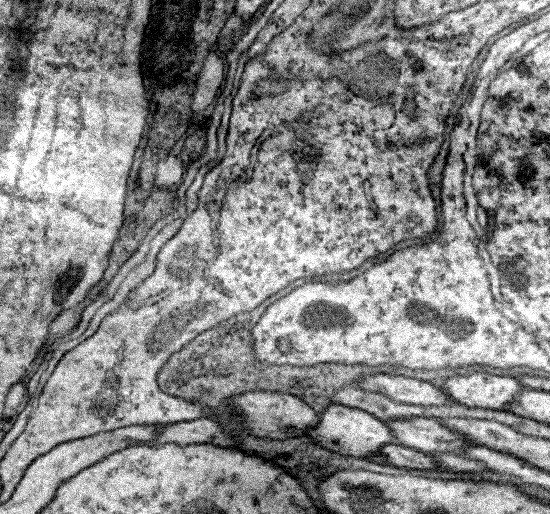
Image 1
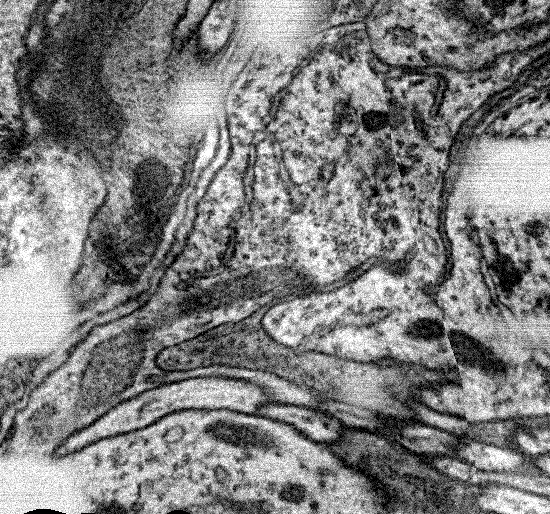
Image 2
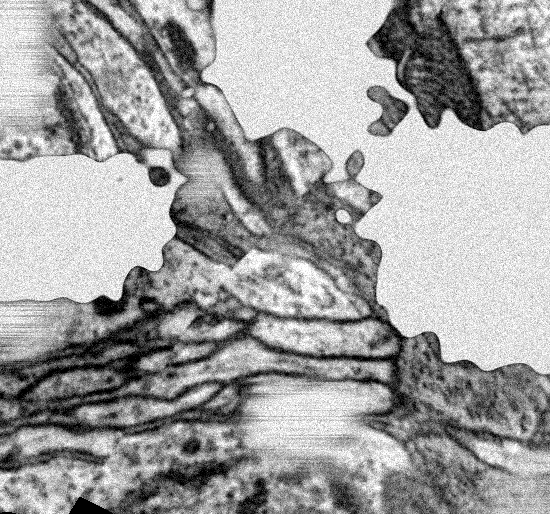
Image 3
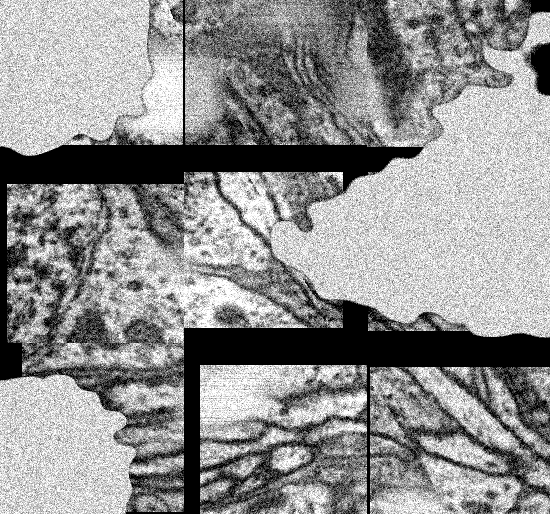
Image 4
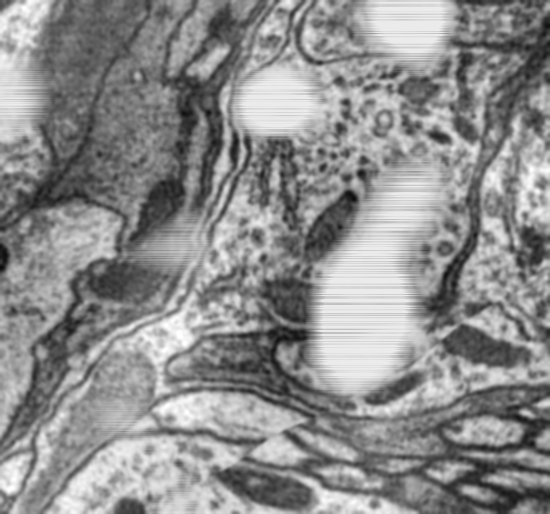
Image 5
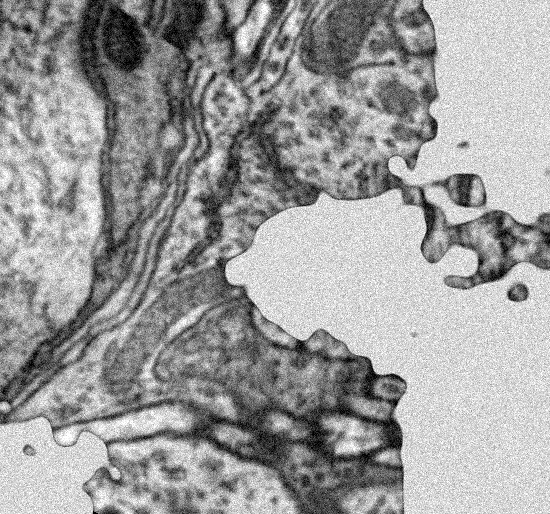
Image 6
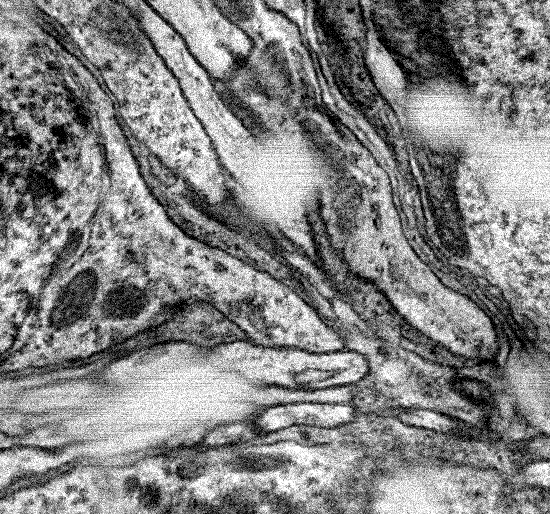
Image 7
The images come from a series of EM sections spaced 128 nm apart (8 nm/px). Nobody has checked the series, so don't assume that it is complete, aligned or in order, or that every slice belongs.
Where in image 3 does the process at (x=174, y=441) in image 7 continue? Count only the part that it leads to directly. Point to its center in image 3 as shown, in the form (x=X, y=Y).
(x=230, y=398)

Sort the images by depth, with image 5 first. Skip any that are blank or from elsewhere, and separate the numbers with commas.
5, 2, 6, 1, 4, 7, 3

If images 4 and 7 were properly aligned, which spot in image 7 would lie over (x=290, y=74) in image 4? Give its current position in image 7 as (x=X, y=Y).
(x=311, y=109)

